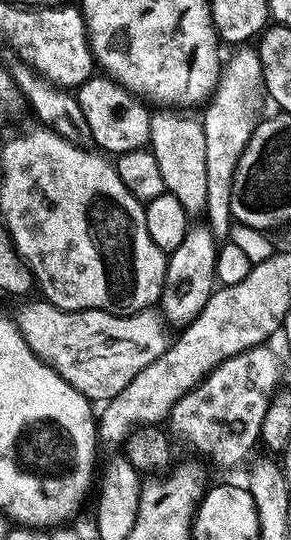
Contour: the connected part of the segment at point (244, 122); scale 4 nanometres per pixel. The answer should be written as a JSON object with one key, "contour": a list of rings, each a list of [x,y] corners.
{"contour":[[[243,46],[232,52],[235,53],[228,60],[226,57],[222,65],[219,85],[215,87],[206,105],[207,113],[202,113],[201,116],[205,130],[205,175],[207,189],[209,189],[205,218],[216,241],[219,242],[226,241],[231,235],[233,178],[237,170],[237,162],[243,151],[247,149],[249,138],[255,133],[255,126],[261,119],[259,107],[262,106],[265,96],[263,62],[258,51],[254,47]]]}

